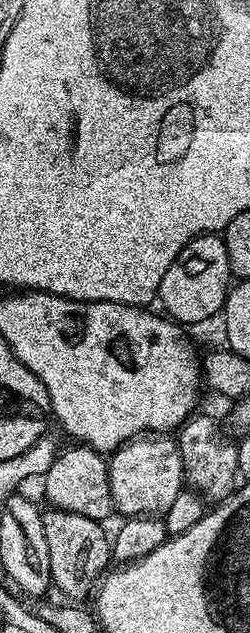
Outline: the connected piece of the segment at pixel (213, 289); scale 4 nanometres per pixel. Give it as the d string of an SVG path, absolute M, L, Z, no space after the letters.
M219 233L203 234L190 240L190 244L178 252L170 268L166 268L158 295L159 305L164 305L163 313L177 324L204 322L223 311L233 278L223 237Z

